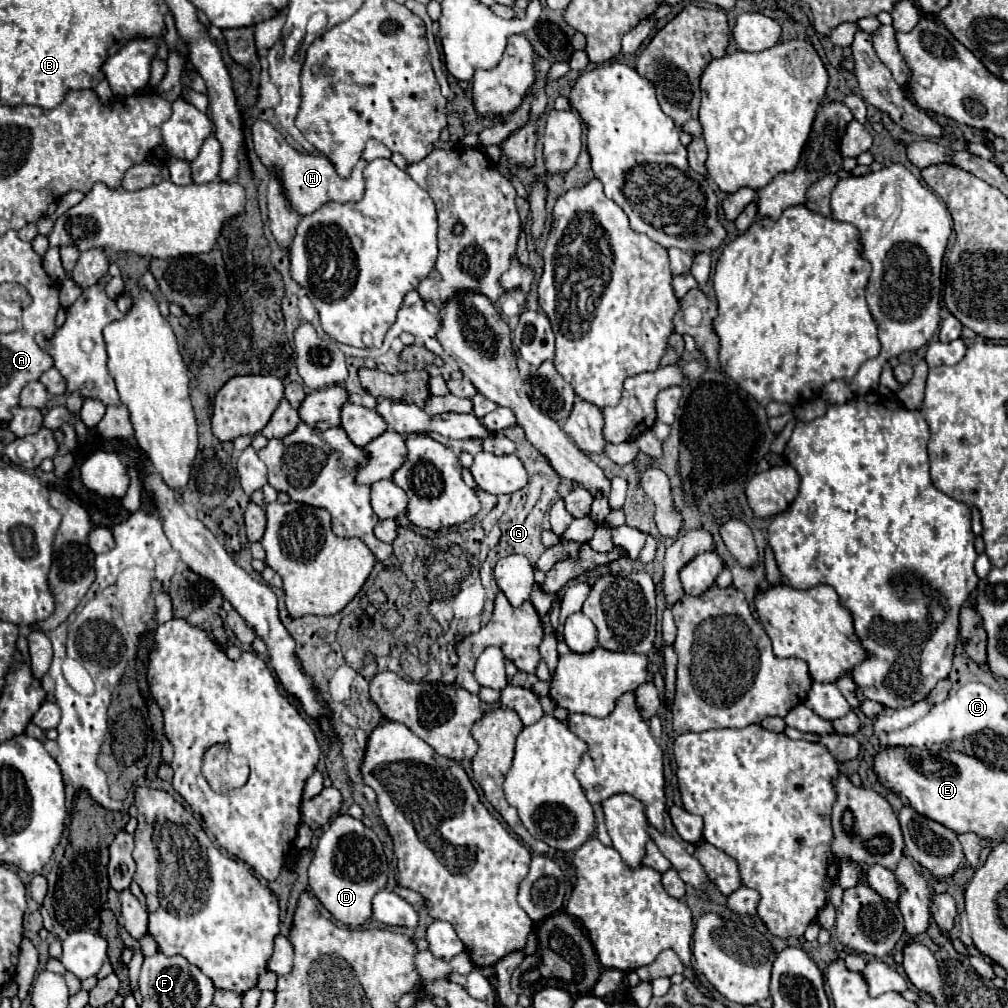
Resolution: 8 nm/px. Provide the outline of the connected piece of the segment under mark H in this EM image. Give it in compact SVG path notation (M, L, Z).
M248 118L250 128L252 128L252 138L254 138L254 148L256 154L262 158L262 164L266 168L280 168L282 170L282 184L286 188L288 200L294 206L294 210L298 214L312 214L314 210L318 210L322 204L326 204L328 200L336 200L336 202L358 202L364 196L364 178L362 178L362 170L368 162L376 160L376 158L390 158L392 152L378 140L368 140L366 150L362 152L360 162L352 168L350 178L340 178L336 168L332 166L332 162L318 154L302 154L296 152L290 144L286 144L286 140L282 138L282 134L278 130L274 130L272 124L260 120L260 118Z

